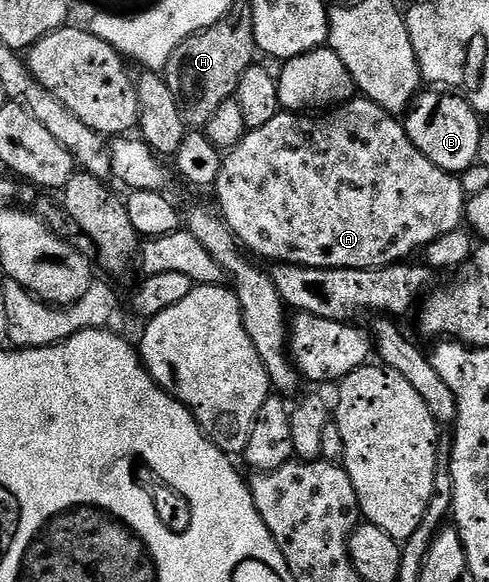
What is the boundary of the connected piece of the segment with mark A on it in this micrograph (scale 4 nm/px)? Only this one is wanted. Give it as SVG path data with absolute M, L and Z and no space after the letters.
M353 97L339 107L327 113L281 113L262 125L262 129L254 129L245 135L244 140L223 156L224 164L218 173L218 181L214 188L215 206L228 228L236 234L236 242L245 252L253 256L261 255L264 259L272 259L273 264L293 263L299 267L317 267L318 269L370 269L371 267L388 267L392 263L403 263L411 260L415 253L423 252L438 237L445 236L454 228L461 226L466 219L466 194L457 176L449 171L438 169L430 157L426 157L410 141L403 122L393 117L386 109L374 105L374 101L363 97Z

